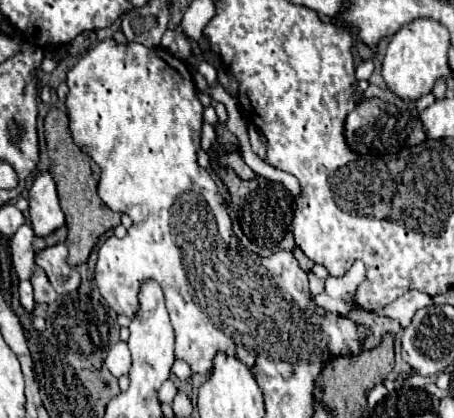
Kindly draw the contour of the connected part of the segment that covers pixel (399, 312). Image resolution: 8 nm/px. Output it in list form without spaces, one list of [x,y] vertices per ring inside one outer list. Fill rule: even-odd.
[[[409,291],[399,301],[393,301],[391,305],[387,305],[379,311],[371,311],[371,313],[379,315],[379,317],[389,317],[389,319],[401,323],[403,327],[409,327],[417,309],[427,307],[427,305],[433,305],[433,299],[429,295],[425,295],[421,291]]]

